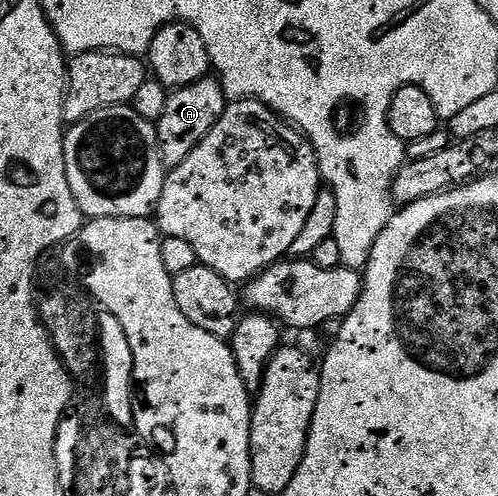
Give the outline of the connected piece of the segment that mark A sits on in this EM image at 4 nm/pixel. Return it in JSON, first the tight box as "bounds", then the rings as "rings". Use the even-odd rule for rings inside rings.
{"bounds":[155,75,227,170],"rings":[[[213,75],[170,92],[167,107],[163,107],[163,115],[155,123],[159,135],[159,151],[166,170],[179,167],[179,163],[183,163],[183,159],[187,159],[187,155],[191,155],[191,151],[203,143],[207,131],[219,123],[219,115],[223,115],[226,104],[227,98],[221,82]]]}

